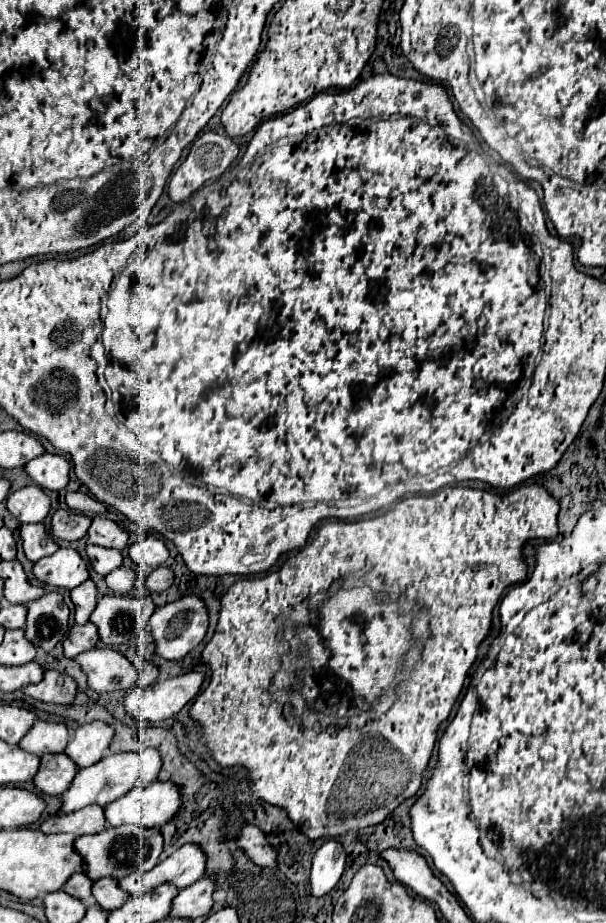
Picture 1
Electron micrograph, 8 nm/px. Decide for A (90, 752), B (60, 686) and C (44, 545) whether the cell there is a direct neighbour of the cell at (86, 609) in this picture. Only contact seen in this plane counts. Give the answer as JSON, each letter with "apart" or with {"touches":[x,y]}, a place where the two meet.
{"A":"apart","B":"apart","C":"apart"}

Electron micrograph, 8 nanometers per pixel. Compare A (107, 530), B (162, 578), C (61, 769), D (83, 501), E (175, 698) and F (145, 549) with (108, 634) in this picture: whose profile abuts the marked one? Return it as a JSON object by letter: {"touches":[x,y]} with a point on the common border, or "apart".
{"A":"apart","B":{"touches":[141,594]},"C":"apart","D":"apart","E":"apart","F":"apart"}

